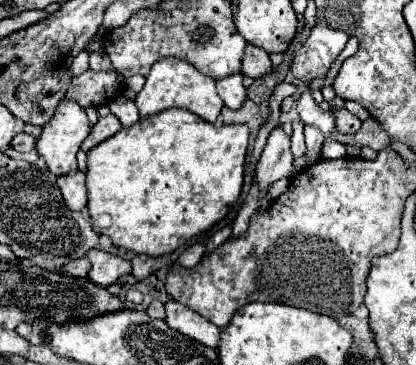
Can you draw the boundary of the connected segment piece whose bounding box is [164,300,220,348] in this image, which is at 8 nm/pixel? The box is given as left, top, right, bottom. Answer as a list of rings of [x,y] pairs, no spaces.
[[[176,300],[166,302],[164,322],[170,328],[174,328],[176,332],[180,332],[180,334],[184,334],[208,348],[218,348],[220,328],[210,324],[210,320],[206,320],[204,316],[198,316],[194,310],[186,308],[184,304],[180,304]]]

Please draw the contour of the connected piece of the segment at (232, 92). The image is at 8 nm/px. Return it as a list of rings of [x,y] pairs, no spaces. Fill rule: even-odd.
[[[234,74],[222,80],[216,80],[216,90],[228,108],[236,110],[246,100],[246,88],[242,86],[242,74]]]

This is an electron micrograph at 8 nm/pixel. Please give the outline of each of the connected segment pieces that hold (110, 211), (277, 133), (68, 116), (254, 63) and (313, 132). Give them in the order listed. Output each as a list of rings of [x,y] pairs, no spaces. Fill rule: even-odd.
[[[170,108],[120,128],[118,134],[88,152],[86,188],[92,228],[98,234],[110,236],[114,246],[122,246],[136,254],[164,256],[174,252],[190,238],[210,230],[236,204],[242,190],[246,148],[246,124],[224,124],[216,128],[182,108]]]
[[[274,128],[268,136],[266,148],[258,162],[258,184],[266,188],[280,178],[288,178],[292,174],[292,152],[290,152],[290,138],[284,134],[282,128]]]
[[[62,100],[60,106],[56,108],[54,116],[44,124],[42,134],[36,140],[36,150],[38,154],[46,160],[46,166],[52,174],[62,176],[62,174],[70,174],[76,172],[76,152],[80,150],[80,144],[84,142],[84,138],[90,134],[90,124],[88,124],[88,116],[82,108],[78,108],[78,104],[74,104],[74,100]]]
[[[248,44],[242,56],[242,74],[250,78],[260,78],[270,70],[272,70],[272,62],[268,58],[268,52],[264,52],[258,46]]]
[[[306,126],[304,132],[306,132],[306,146],[308,146],[308,152],[306,152],[308,164],[314,164],[322,148],[322,132],[318,132],[318,128],[314,126]]]

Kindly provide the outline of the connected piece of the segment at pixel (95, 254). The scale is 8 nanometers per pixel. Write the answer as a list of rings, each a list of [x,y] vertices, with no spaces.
[[[90,250],[86,254],[86,258],[92,262],[92,270],[88,274],[88,278],[98,284],[98,286],[110,286],[114,284],[120,276],[124,274],[130,274],[132,272],[132,264],[124,258],[118,258],[110,252],[104,252],[104,250]]]

